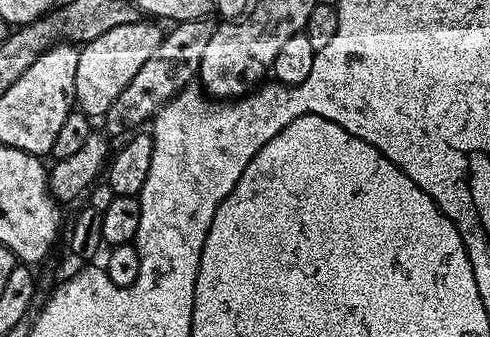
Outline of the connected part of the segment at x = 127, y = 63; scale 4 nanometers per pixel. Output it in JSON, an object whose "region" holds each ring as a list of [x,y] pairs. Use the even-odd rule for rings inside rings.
{"region":[[[140,21],[126,23],[109,29],[109,33],[101,33],[93,41],[79,47],[79,60],[77,61],[77,81],[75,82],[75,103],[78,110],[84,111],[89,117],[106,116],[111,110],[113,101],[129,81],[133,81],[133,73],[149,61],[153,49],[165,34],[164,28],[155,21]]]}

